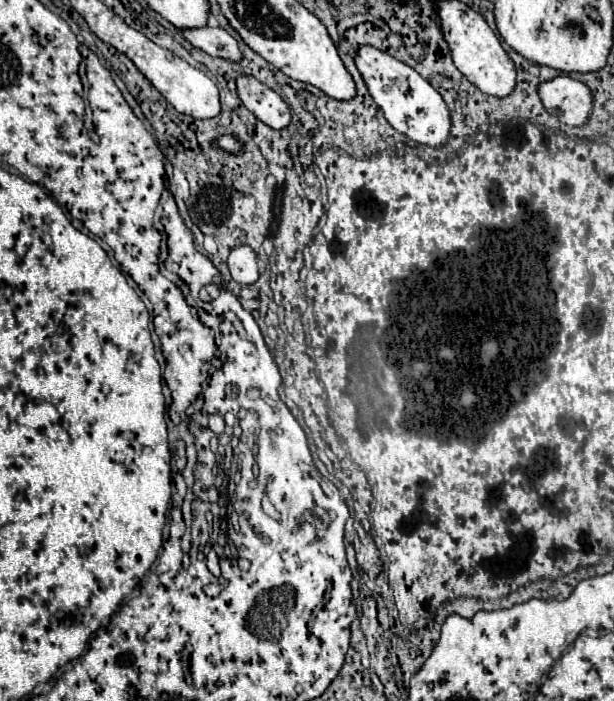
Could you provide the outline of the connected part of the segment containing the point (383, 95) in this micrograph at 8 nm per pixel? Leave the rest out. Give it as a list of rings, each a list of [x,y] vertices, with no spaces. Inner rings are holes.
[[[363,45],[357,49],[355,65],[367,85],[369,95],[373,97],[377,107],[385,113],[385,119],[393,129],[429,147],[439,147],[447,141],[449,129],[451,129],[449,109],[445,109],[441,95],[413,67],[369,45]]]

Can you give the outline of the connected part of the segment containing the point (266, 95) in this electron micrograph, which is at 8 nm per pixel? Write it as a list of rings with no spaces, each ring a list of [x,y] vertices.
[[[249,75],[237,77],[237,93],[243,105],[271,129],[285,129],[291,121],[287,103],[267,85]]]

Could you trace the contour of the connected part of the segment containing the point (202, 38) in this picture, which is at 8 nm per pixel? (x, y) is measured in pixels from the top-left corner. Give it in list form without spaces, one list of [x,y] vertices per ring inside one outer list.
[[[205,25],[205,27],[195,27],[195,29],[181,29],[181,33],[193,47],[197,47],[213,57],[231,59],[231,61],[241,59],[237,41],[221,27]]]

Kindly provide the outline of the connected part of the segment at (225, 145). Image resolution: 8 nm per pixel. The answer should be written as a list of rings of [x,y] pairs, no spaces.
[[[223,135],[219,139],[219,147],[225,149],[225,151],[229,151],[229,153],[239,153],[241,151],[241,143],[233,135]]]

